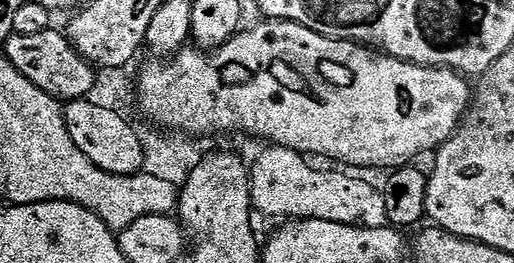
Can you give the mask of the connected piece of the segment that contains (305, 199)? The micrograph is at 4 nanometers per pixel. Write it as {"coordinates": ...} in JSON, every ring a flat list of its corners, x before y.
{"coordinates":[[282,145,265,147,250,168,254,210,260,216,262,213,265,217,285,219,290,216,289,209,301,209,302,218,361,225,364,229,383,229,389,225,385,194,374,182,355,179,344,171,328,173,308,163,313,164,293,149]]}

